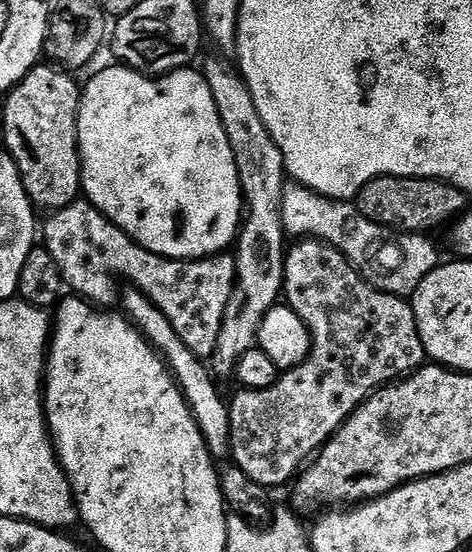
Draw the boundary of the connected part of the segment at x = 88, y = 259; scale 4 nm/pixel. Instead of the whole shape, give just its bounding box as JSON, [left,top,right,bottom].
[41,201,235,357]

